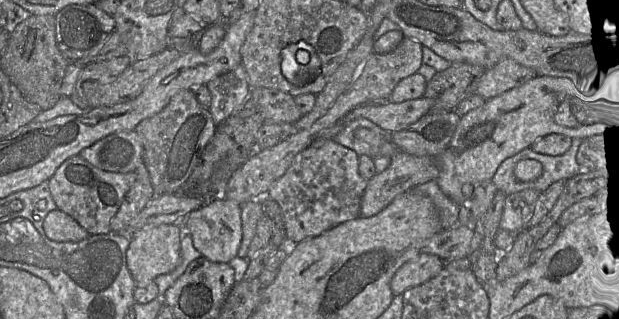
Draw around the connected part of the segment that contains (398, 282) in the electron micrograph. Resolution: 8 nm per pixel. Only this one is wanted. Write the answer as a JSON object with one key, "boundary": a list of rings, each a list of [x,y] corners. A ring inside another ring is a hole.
{"boundary":[[[420,253],[416,258],[403,264],[390,281],[395,295],[419,286],[437,276],[445,268],[444,261],[434,254]]]}

